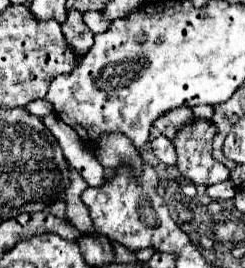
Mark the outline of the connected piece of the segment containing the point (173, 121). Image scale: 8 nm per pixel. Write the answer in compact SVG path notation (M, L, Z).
M183 106L183 108L169 110L169 112L163 114L161 118L157 118L157 120L153 122L153 126L155 126L161 134L165 134L169 140L175 140L175 134L177 134L183 126L187 126L187 122L191 122L191 120L193 120L191 108Z

